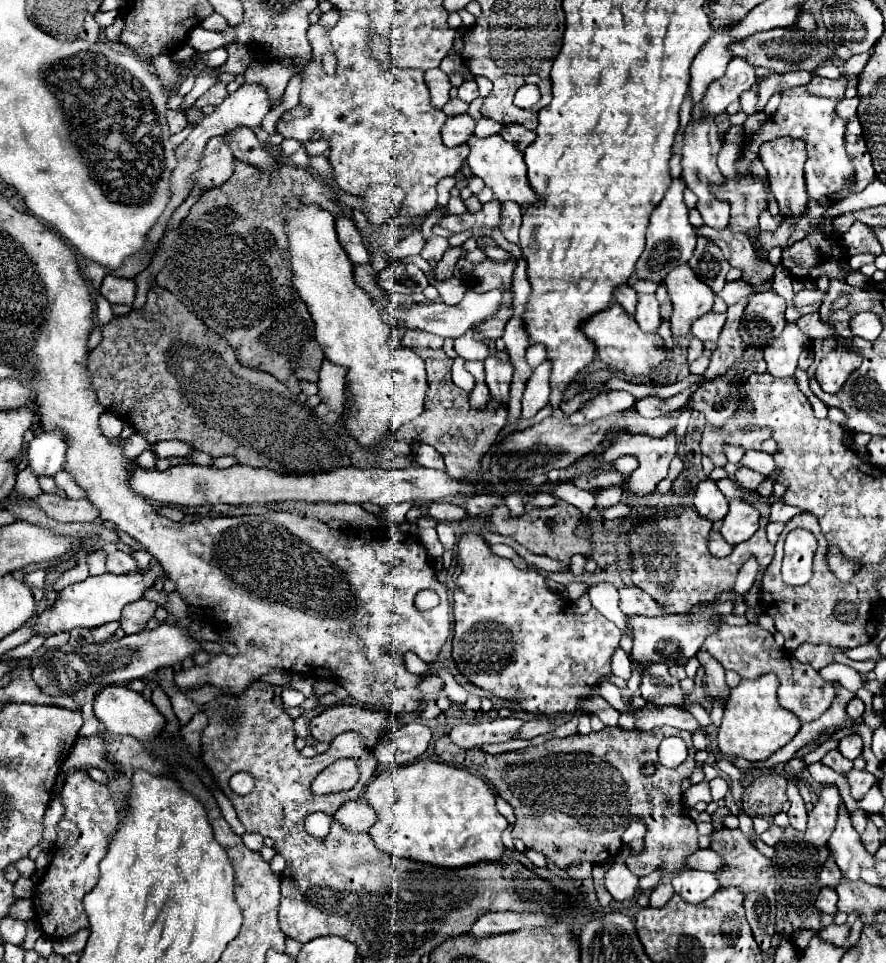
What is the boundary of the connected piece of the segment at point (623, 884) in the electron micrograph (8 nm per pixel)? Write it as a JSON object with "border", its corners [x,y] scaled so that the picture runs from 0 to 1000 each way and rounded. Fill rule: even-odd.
{"border":[[[693,893],[688,903],[682,910],[682,920],[691,928],[693,935],[711,935],[720,928],[720,916],[722,912],[709,903],[704,895]]]}

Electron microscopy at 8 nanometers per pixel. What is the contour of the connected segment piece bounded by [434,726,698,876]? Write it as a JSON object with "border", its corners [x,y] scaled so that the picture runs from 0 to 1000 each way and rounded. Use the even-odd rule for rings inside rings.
{"border":[[[695,754],[661,764],[621,766],[612,771],[612,775],[567,783],[551,783],[542,775],[519,777],[506,764],[499,764],[490,773],[490,781],[499,791],[521,793],[546,806],[580,839],[580,870],[587,870],[594,881],[614,885],[619,893],[634,903],[643,903],[643,899],[652,895],[679,897],[693,891],[693,881],[698,881],[698,872],[711,854],[729,856],[729,872],[734,870],[734,876],[729,874],[727,881],[725,910],[743,899],[747,899],[749,906],[770,903],[770,891],[788,883],[786,854],[772,845],[774,837],[770,837],[772,827],[767,818],[770,810],[786,798],[786,777],[781,775],[779,760],[758,754],[731,760],[702,758]],[[752,764],[767,764],[777,775],[777,787],[763,798],[749,798],[743,791],[740,779]],[[731,793],[740,800],[727,806],[727,795]]]}

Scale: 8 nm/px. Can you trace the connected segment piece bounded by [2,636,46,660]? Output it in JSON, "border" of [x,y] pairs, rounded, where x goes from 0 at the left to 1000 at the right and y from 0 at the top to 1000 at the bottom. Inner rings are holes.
{"border":[[[36,660],[32,667],[27,667],[20,673],[14,673],[11,677],[7,677],[2,681],[2,685],[11,685],[11,683],[36,683],[41,679],[41,675],[47,671],[50,665],[52,665],[50,660]]]}

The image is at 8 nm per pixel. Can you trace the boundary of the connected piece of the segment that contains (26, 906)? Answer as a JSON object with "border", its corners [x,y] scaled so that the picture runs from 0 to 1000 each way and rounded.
{"border":[[[25,933],[16,939],[16,947],[11,947],[11,953],[23,953],[23,955],[34,955],[38,953],[36,947],[36,937],[32,933]]]}

